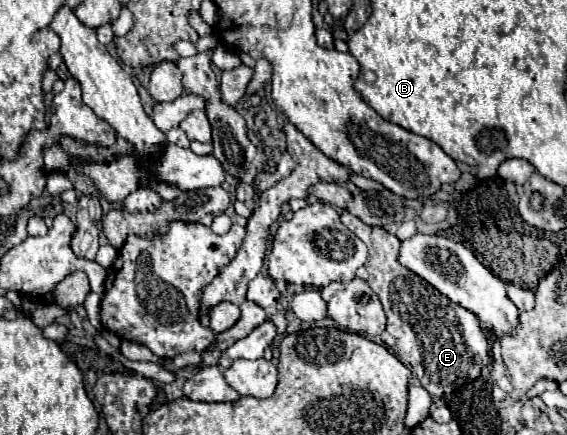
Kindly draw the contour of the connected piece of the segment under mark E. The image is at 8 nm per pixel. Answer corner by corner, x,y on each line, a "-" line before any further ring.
342,211
340,219
368,245
370,257
364,265
370,275
368,285
384,305
388,317
386,331
396,339
398,359
412,371
414,377
418,377
422,387
432,397
442,397
480,377
480,371
490,365
490,343
480,327
480,319
472,311
454,305
430,283
402,267
398,263
400,241
394,235
386,233
382,227
364,225
348,211

